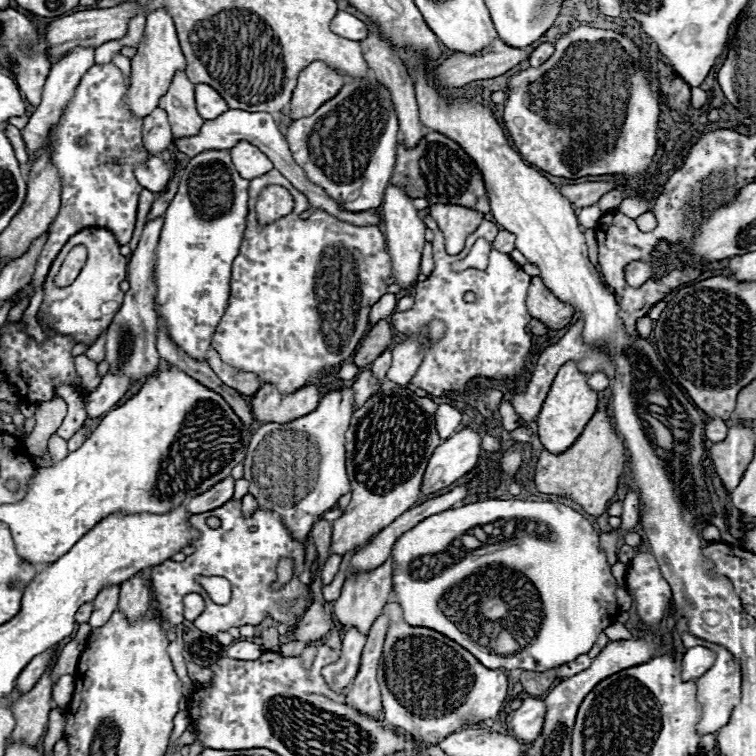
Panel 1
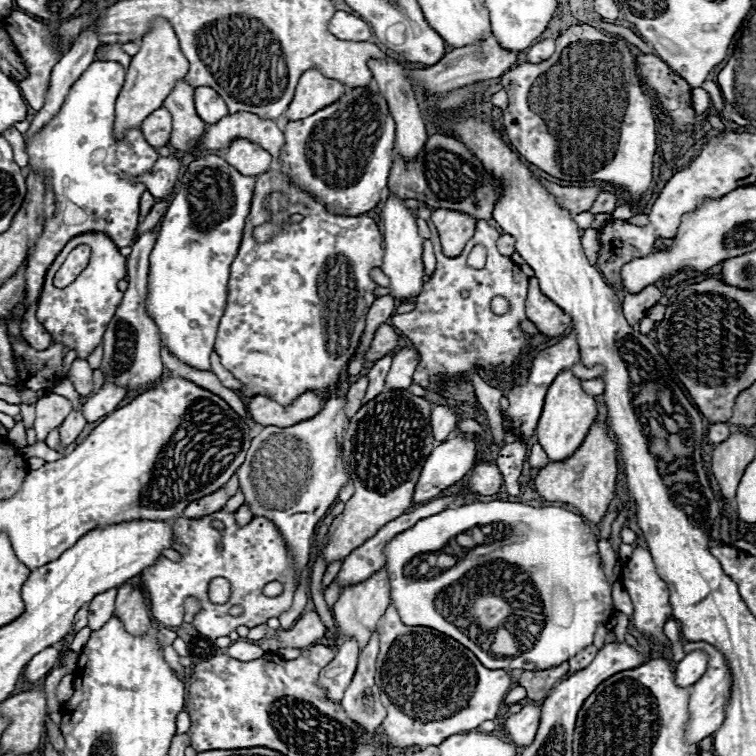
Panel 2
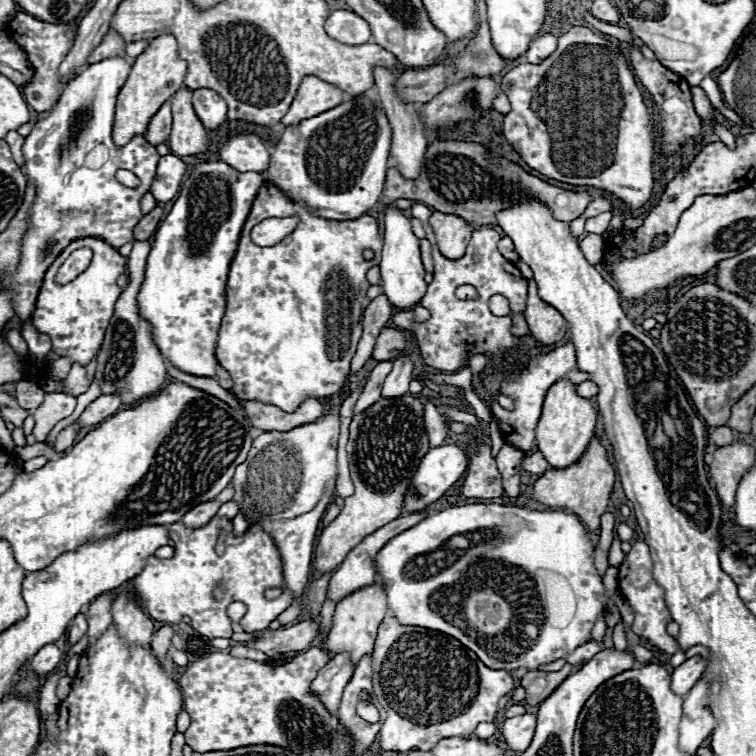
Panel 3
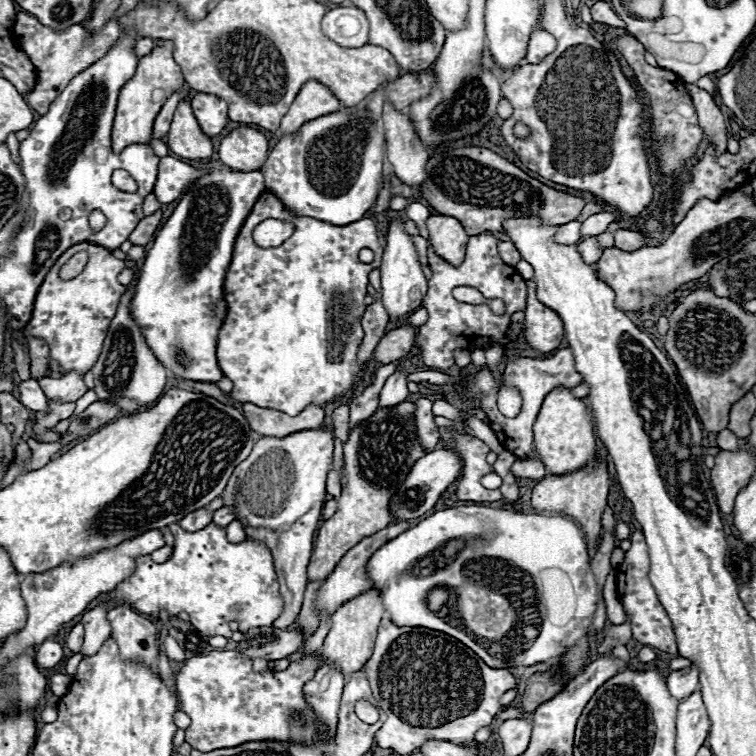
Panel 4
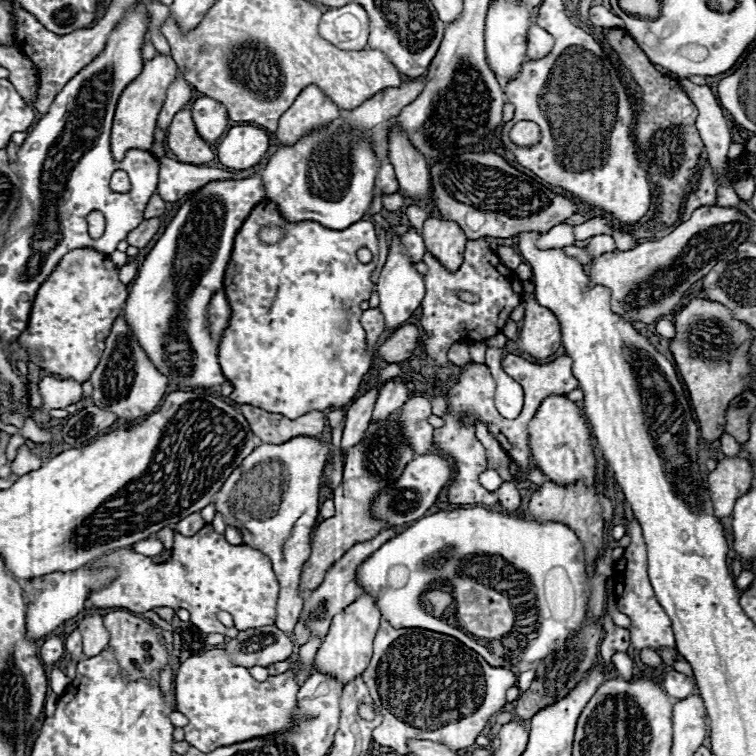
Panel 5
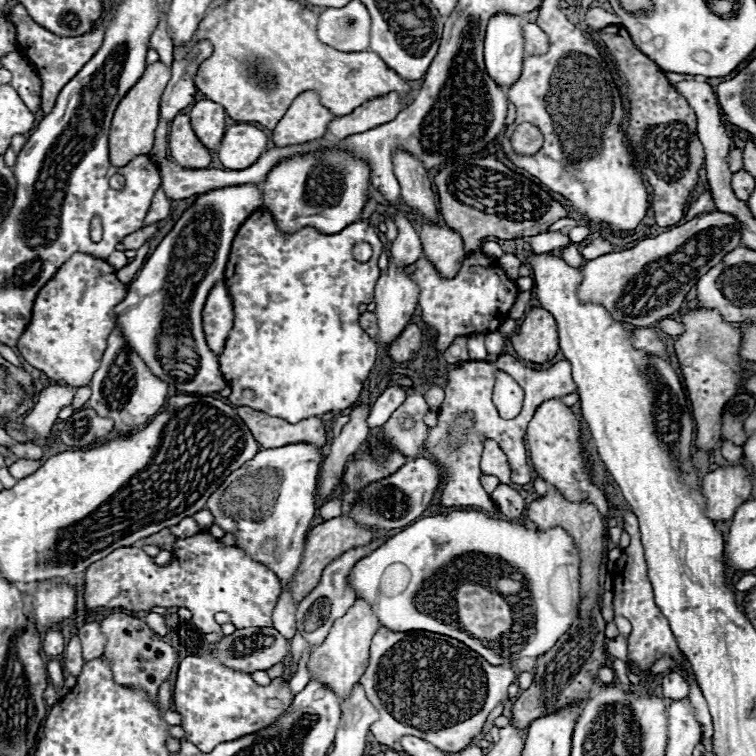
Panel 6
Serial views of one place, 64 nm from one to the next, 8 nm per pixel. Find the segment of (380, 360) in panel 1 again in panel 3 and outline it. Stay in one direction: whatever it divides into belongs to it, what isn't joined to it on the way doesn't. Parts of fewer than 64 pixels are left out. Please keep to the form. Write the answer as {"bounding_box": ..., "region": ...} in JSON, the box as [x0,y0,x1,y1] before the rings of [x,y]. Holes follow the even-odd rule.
{"bounding_box":[354,360,392,414],"region":[[[392,360],[380,362],[380,364],[372,370],[372,374],[370,374],[370,378],[368,378],[368,384],[364,386],[364,392],[360,394],[360,398],[358,398],[356,404],[354,404],[354,414],[366,412],[366,410],[380,398],[380,390],[382,390],[384,378],[390,374],[390,370],[392,370]]]}

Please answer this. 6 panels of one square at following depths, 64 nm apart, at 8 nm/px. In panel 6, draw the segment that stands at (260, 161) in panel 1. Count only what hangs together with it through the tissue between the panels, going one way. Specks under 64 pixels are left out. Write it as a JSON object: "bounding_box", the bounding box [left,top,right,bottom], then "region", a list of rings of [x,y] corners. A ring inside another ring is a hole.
{"bounding_box":[218,124,266,170],"region":[[[232,124],[226,128],[218,158],[226,170],[244,170],[266,150],[266,134],[252,124]]]}

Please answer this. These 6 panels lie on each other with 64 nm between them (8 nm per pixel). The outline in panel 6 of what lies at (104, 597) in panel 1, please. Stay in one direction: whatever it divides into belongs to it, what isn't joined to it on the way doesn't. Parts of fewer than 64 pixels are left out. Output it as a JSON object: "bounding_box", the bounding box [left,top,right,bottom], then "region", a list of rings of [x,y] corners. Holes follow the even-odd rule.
{"bounding_box":[78,622,106,662],"region":[[[98,622],[84,624],[84,626],[78,630],[78,636],[80,636],[80,642],[82,642],[84,662],[90,662],[90,660],[102,656],[106,638],[100,634],[100,624],[98,624]]]}

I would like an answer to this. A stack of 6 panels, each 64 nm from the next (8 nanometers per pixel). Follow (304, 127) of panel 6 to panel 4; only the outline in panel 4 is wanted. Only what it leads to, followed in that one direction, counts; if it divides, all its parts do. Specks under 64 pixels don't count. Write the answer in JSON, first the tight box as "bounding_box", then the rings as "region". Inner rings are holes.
{"bounding_box":[280,82,342,134],"region":[[[306,82],[292,102],[290,110],[284,114],[280,122],[282,134],[294,134],[302,128],[304,122],[316,120],[320,116],[338,112],[342,106],[336,96],[320,82]]]}

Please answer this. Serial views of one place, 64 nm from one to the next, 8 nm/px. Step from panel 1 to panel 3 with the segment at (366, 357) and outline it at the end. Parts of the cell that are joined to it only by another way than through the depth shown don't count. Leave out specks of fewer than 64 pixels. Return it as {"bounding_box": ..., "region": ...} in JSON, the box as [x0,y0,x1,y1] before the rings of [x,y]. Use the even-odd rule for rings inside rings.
{"bounding_box":[372,328,408,362],"region":[[[384,328],[376,340],[372,358],[378,362],[398,358],[408,344],[408,332],[400,328]]]}

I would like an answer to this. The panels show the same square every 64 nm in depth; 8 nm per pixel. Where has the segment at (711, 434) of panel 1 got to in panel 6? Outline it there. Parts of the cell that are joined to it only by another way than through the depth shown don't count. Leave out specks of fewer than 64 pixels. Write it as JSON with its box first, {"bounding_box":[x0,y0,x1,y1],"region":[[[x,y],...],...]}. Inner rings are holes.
{"bounding_box":[722,442,744,462],"region":[[[724,442],[724,444],[722,444],[722,456],[724,456],[728,462],[738,462],[738,460],[742,458],[742,454],[744,454],[742,446],[736,446],[736,444],[732,444],[732,442]]]}

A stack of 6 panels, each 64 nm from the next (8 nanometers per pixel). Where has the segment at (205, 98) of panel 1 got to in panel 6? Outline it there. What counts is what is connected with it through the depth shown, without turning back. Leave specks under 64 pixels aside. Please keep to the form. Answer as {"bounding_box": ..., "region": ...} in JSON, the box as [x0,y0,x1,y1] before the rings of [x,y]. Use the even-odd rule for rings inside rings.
{"bounding_box":[190,100,226,152],"region":[[[200,100],[194,104],[190,112],[190,122],[198,140],[210,152],[218,150],[222,134],[224,134],[224,124],[226,124],[224,108],[212,100]]]}

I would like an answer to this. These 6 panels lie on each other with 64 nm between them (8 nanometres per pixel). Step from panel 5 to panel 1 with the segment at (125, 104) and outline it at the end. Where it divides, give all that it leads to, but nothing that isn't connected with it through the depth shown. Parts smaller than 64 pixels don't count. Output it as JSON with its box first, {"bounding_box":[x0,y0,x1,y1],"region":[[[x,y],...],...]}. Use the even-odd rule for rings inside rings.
{"bounding_box":[124,10,186,118],"region":[[[156,10],[146,16],[144,36],[138,44],[136,56],[132,58],[130,88],[126,90],[126,96],[124,96],[124,104],[126,104],[128,112],[136,118],[148,116],[158,106],[160,98],[168,92],[174,74],[180,70],[186,70],[186,60],[184,60],[184,54],[182,54],[178,38],[176,38],[174,22],[166,10]]]}

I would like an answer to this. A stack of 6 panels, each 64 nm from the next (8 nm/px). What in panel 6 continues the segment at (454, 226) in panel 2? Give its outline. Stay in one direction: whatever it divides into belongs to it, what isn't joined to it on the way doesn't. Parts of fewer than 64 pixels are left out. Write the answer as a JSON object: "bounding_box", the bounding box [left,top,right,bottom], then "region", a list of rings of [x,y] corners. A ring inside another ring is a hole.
{"bounding_box":[420,224,464,278],"region":[[[424,224],[420,230],[424,258],[432,262],[442,278],[454,278],[464,260],[462,238],[456,230],[442,224]]]}

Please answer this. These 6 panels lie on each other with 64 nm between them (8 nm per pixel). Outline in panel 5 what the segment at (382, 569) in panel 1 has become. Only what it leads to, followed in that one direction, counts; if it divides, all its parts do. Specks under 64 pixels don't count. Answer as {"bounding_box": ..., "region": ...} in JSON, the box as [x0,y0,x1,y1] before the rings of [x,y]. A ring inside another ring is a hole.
{"bounding_box":[314,594,380,686],"region":[[[368,594],[360,596],[356,602],[352,602],[352,606],[348,606],[344,612],[332,618],[330,632],[316,652],[314,670],[336,678],[342,686],[352,682],[356,676],[360,676],[366,670],[372,658],[372,642],[374,642],[378,624],[380,624],[380,610],[372,602],[372,598],[368,598]]]}

